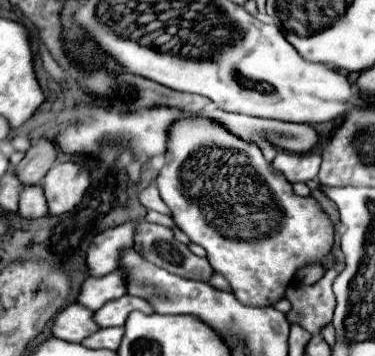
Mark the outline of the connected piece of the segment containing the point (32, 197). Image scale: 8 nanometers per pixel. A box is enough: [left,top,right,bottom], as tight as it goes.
[18,185,48,219]

